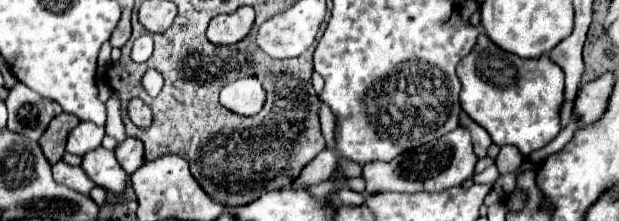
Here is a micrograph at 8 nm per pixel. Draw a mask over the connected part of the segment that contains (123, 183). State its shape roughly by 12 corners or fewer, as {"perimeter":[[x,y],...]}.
{"perimeter":[[98,147],[82,169],[98,187],[122,195],[130,175],[114,151]]}

